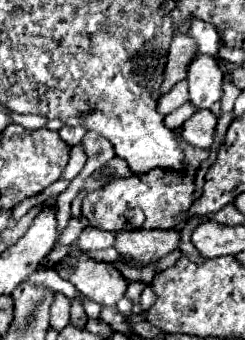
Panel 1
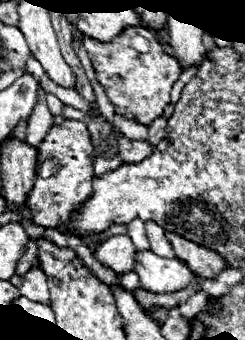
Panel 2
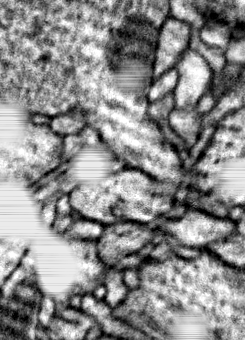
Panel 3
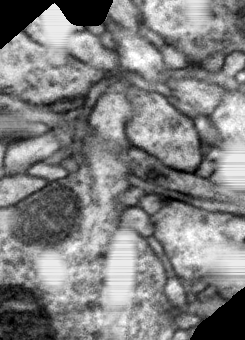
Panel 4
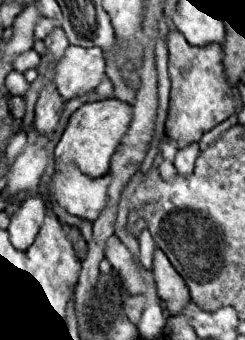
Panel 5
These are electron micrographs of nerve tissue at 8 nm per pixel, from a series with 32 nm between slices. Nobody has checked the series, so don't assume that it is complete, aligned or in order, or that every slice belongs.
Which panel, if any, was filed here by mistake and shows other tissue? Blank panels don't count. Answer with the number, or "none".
none

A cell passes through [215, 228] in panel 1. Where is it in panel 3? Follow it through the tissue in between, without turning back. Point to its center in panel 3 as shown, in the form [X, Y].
[194, 230]

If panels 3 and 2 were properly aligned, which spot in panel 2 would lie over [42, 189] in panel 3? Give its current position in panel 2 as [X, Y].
[94, 97]

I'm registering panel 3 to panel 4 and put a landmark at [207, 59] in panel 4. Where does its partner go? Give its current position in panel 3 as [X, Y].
[140, 273]

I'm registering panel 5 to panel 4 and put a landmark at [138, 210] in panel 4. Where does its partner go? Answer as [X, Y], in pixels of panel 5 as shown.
[176, 157]

